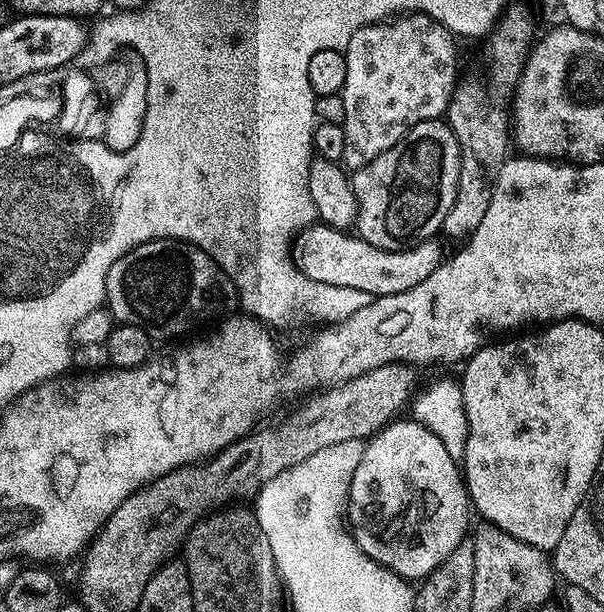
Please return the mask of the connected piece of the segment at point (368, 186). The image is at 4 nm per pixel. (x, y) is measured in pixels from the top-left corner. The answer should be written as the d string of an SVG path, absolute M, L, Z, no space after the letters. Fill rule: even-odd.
M443 119L418 122L390 150L378 154L374 162L355 169L350 179L354 186L354 198L358 202L355 231L366 242L382 250L410 248L420 240L431 240L444 226L450 206L454 206L458 174L460 173L460 147L451 128Z

